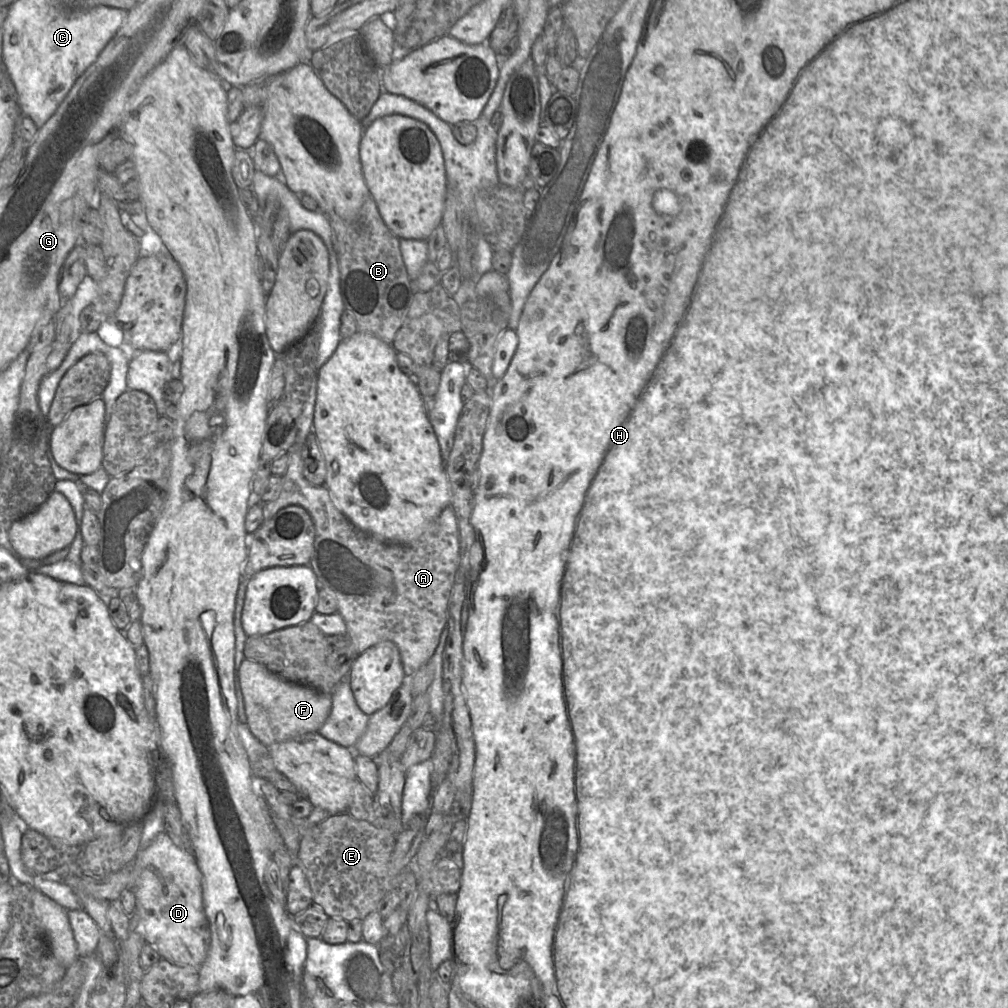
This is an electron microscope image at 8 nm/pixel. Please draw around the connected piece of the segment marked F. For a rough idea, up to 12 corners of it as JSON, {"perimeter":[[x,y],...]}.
{"perimeter":[[245,658],[249,730],[267,748],[318,732],[332,695]]}

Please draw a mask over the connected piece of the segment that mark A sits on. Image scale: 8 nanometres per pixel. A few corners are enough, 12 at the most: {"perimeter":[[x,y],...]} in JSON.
{"perimeter":[[289,451],[264,520],[299,505],[358,654],[432,658],[461,569],[448,505],[409,543],[354,525]]}

